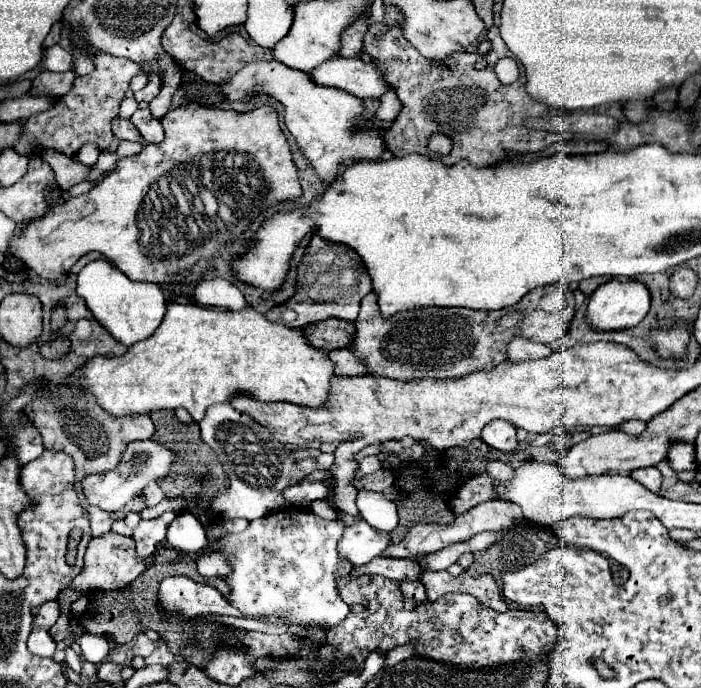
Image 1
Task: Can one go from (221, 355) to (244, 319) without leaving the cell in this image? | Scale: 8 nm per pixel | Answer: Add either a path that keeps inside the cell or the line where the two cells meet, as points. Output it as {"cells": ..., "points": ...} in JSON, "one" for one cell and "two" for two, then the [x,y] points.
{"cells":"one","points":[[225,334]]}

